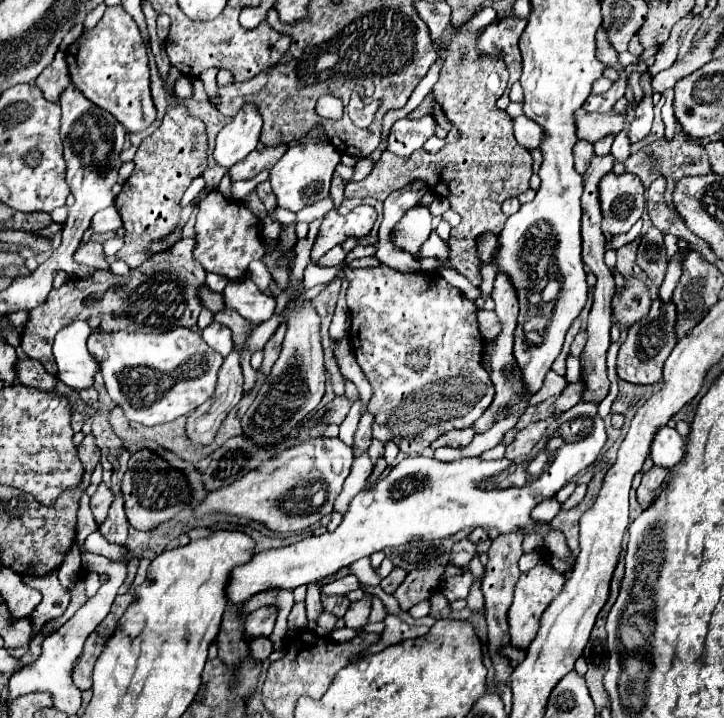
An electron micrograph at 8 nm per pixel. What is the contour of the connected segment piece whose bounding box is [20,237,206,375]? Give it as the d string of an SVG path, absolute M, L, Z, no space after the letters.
M192 237L180 239L168 251L148 259L128 275L114 275L110 271L96 271L88 279L70 279L62 287L52 289L48 299L28 313L28 323L22 335L22 351L38 359L44 369L54 375L52 341L56 333L72 321L88 321L92 331L172 331L176 327L192 327L202 311L198 291L204 287L206 271L192 257L196 241Z

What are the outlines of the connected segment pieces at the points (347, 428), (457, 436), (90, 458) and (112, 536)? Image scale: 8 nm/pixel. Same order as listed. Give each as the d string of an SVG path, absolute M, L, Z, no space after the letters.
M360 399L352 405L348 417L346 417L344 423L340 425L340 435L338 435L338 439L344 441L346 445L352 445L352 441L354 441L354 431L356 431L356 427L358 427L358 421L360 421Z
M456 429L452 433L444 433L444 437L438 437L430 447L438 449L438 447L466 447L470 441L474 439L474 429Z
M92 433L86 435L84 441L82 441L82 445L78 447L78 457L80 457L80 461L82 461L84 473L90 475L90 473L94 471L94 467L98 465L98 461L100 461L100 449L98 449L98 445L96 445Z
M118 495L112 503L112 509L108 513L108 519L104 521L104 525L100 525L100 533L114 545L124 545L126 543L126 535L128 535L128 521L124 515L124 501Z

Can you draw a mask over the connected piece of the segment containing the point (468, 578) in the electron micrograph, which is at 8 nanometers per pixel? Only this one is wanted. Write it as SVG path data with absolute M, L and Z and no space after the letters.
M464 569L462 575L446 577L446 579L440 583L440 593L448 599L448 603L454 603L454 601L458 601L458 599L466 599L474 581L476 581L476 577L474 577L468 569Z

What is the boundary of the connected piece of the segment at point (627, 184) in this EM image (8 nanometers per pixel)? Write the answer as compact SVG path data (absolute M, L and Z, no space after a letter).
M608 173L600 183L602 203L602 231L628 233L632 225L642 217L646 201L644 187L636 175Z

